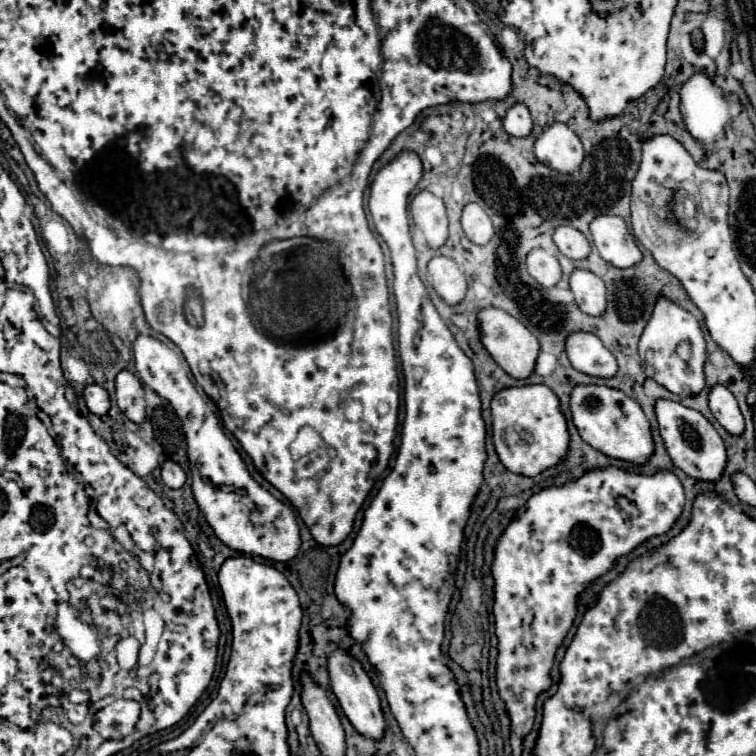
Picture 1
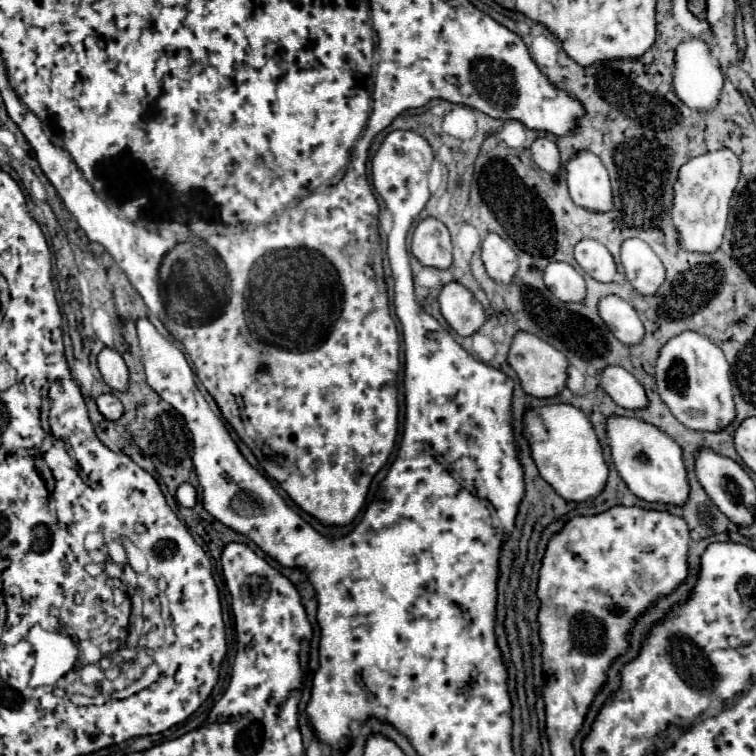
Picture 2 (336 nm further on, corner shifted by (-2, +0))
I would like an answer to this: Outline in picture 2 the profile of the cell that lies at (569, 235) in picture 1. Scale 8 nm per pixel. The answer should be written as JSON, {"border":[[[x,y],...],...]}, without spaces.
{"border":[[[591,238],[575,244],[575,260],[589,276],[599,282],[611,282],[617,272],[609,250],[601,242]]]}

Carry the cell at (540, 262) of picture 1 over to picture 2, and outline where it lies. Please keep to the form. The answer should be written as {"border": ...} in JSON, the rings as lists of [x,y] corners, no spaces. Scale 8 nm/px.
{"border":[[[549,262],[545,268],[545,286],[563,302],[581,302],[585,298],[583,276],[567,262]]]}

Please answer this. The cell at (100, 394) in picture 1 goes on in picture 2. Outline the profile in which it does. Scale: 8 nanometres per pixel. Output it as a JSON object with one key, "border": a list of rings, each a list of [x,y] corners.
{"border":[[[101,394],[97,398],[97,408],[107,420],[117,420],[123,414],[123,404],[113,394]]]}

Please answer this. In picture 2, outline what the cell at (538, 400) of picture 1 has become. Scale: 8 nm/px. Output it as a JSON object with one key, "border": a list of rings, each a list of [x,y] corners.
{"border":[[[571,404],[539,406],[535,412],[547,430],[547,440],[535,442],[529,434],[525,434],[525,438],[529,442],[531,458],[541,478],[565,500],[581,502],[597,496],[607,482],[607,464],[603,460],[603,452],[589,418]]]}

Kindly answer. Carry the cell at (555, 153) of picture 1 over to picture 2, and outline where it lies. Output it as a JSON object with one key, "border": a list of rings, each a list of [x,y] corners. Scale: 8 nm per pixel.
{"border":[[[579,150],[567,164],[567,186],[573,202],[587,210],[605,212],[613,208],[609,174],[593,152]]]}

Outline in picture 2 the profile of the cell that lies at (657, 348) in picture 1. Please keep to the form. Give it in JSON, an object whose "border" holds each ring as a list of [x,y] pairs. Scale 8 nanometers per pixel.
{"border":[[[685,330],[663,344],[655,362],[655,380],[661,400],[687,428],[715,432],[729,426],[735,418],[729,362],[725,360],[721,348],[699,332]]]}

